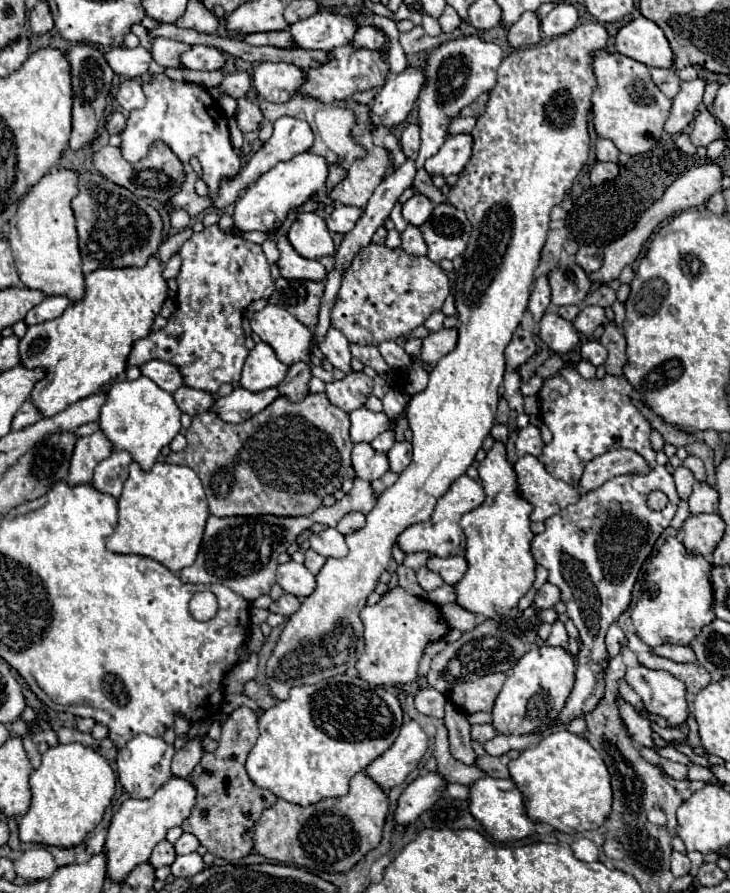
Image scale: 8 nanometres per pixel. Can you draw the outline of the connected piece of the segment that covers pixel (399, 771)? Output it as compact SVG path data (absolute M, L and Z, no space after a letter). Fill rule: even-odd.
M408 721L402 725L398 739L394 745L384 751L378 759L366 767L366 773L384 789L390 791L396 785L402 785L412 769L416 769L418 761L424 757L428 749L428 737L420 729L416 721Z

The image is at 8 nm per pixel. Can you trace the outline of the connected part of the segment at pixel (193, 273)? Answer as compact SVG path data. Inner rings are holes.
M218 225L206 227L202 233L194 233L180 249L182 269L176 277L178 281L178 305L168 317L168 325L162 331L152 331L148 337L134 343L128 357L128 365L142 365L150 359L162 359L180 367L184 385L194 389L204 389L216 393L222 383L240 381L248 349L244 347L242 333L242 311L256 299L270 297L274 291L274 279L270 277L270 265L260 249L260 245L250 243L242 237L228 235L218 229Z

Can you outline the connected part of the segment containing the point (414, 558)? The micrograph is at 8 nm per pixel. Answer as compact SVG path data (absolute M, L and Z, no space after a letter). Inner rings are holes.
M408 553L406 559L404 559L404 565L416 571L416 569L422 567L430 557L434 557L434 555L432 555L432 553Z

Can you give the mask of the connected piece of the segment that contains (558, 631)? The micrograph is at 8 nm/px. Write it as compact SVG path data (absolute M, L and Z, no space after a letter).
M554 621L552 633L550 633L550 637L548 637L546 643L554 645L554 647L566 647L568 645L568 633L566 633L562 621Z

